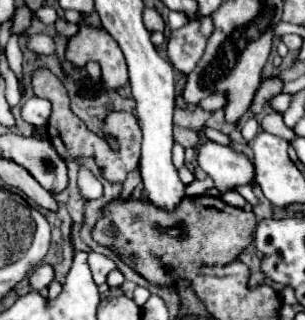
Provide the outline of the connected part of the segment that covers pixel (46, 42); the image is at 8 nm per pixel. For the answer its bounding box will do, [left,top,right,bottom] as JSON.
[27,35,55,55]

